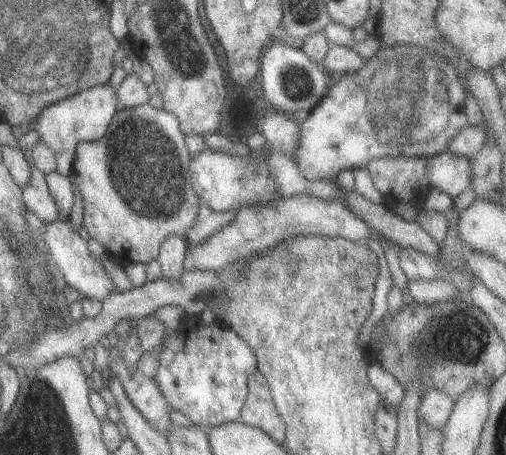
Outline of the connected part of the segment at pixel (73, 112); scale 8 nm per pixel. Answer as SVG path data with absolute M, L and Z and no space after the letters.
M108 82L63 97L56 104L43 108L33 119L36 141L44 143L53 152L56 161L54 171L63 177L68 177L72 172L75 146L81 142L97 141L105 133L110 118L117 110L116 93L107 84Z

